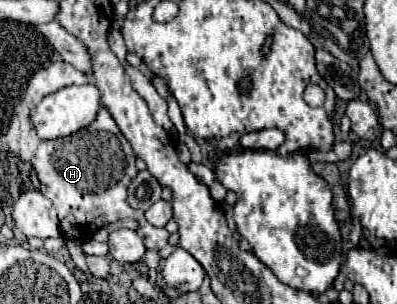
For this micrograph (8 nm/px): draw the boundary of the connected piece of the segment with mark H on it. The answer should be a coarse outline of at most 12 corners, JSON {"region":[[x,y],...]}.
{"region":[[109,110],[39,142],[31,164],[65,238],[123,218],[169,232],[127,204],[135,154]]}

